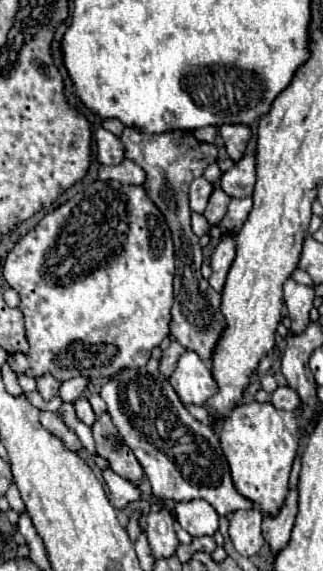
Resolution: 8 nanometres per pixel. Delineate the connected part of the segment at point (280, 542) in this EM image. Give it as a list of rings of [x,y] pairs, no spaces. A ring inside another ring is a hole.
[[[290,488],[288,496],[286,496],[286,502],[280,508],[280,512],[276,516],[264,514],[262,534],[264,534],[266,542],[270,544],[272,552],[278,554],[286,546],[286,542],[290,538],[290,532],[292,532],[292,526],[294,526],[296,512],[298,512],[298,492],[296,492],[296,488]]]

